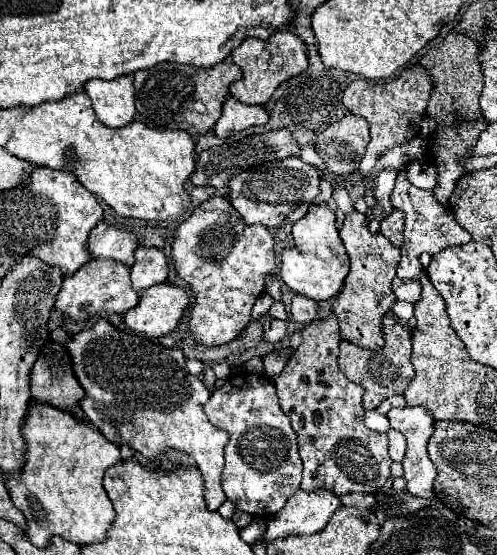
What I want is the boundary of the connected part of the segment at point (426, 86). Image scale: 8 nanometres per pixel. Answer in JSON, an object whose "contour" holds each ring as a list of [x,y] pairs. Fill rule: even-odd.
{"contour":[[[419,66],[403,70],[401,76],[391,82],[355,80],[347,86],[347,90],[343,94],[343,104],[353,114],[365,118],[371,128],[371,142],[369,142],[369,148],[361,160],[361,166],[359,166],[359,172],[363,176],[367,176],[369,170],[373,170],[375,162],[379,160],[379,154],[385,154],[393,146],[403,144],[419,134],[419,124],[421,124],[425,108],[427,108],[429,92],[431,92],[429,74]]]}

